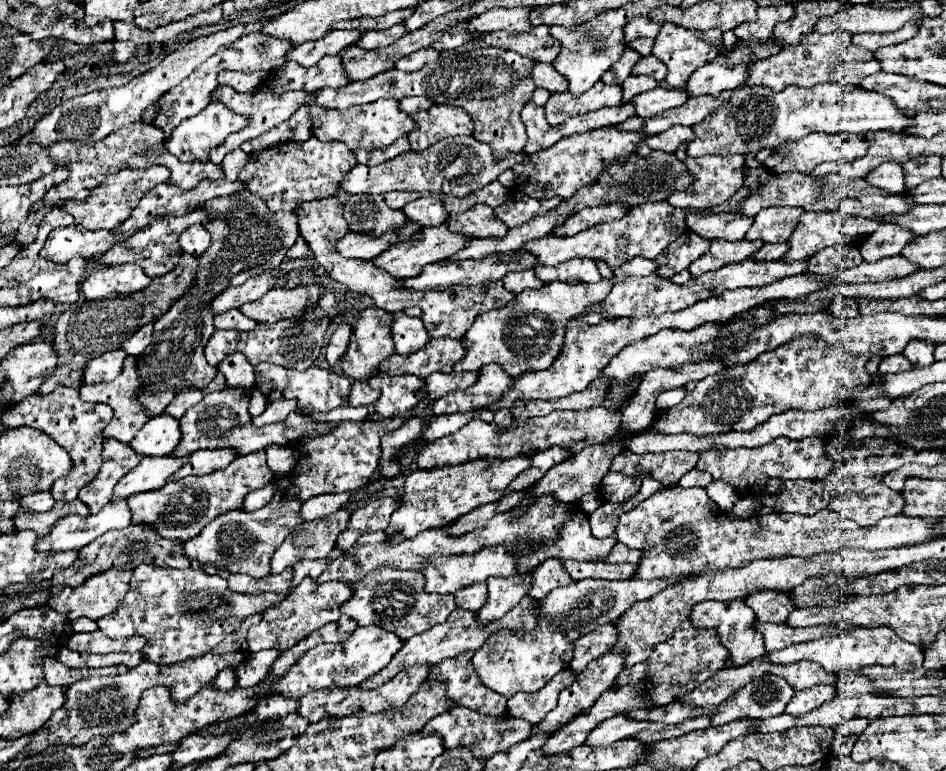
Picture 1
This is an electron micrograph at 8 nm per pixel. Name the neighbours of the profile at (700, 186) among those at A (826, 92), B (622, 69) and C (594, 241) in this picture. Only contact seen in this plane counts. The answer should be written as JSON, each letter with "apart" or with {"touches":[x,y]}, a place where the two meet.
{"A":{"touches":[718,154]},"B":"apart","C":{"touches":[675,206]}}

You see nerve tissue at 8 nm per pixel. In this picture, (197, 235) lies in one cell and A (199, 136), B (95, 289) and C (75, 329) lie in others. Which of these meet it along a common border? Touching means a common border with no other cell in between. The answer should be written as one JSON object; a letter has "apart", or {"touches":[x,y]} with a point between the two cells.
{"A":"apart","B":"apart","C":{"touches":[190,254]}}

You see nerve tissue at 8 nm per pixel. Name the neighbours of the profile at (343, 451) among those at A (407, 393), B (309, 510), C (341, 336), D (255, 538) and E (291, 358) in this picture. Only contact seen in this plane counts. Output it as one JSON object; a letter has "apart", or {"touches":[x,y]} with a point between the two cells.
{"A":{"touches":[394,416]},"B":{"touches":[327,494]},"C":"apart","D":{"touches":[298,488]},"E":"apart"}

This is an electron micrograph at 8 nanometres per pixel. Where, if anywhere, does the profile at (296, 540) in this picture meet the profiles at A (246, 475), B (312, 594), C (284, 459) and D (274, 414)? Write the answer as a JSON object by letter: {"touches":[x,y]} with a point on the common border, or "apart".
{"A":"apart","B":"apart","C":"apart","D":"apart"}

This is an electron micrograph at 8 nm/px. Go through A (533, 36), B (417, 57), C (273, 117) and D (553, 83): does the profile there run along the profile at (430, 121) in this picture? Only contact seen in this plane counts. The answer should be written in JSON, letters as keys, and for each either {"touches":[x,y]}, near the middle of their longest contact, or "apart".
{"A":"apart","B":"apart","C":"apart","D":"apart"}

